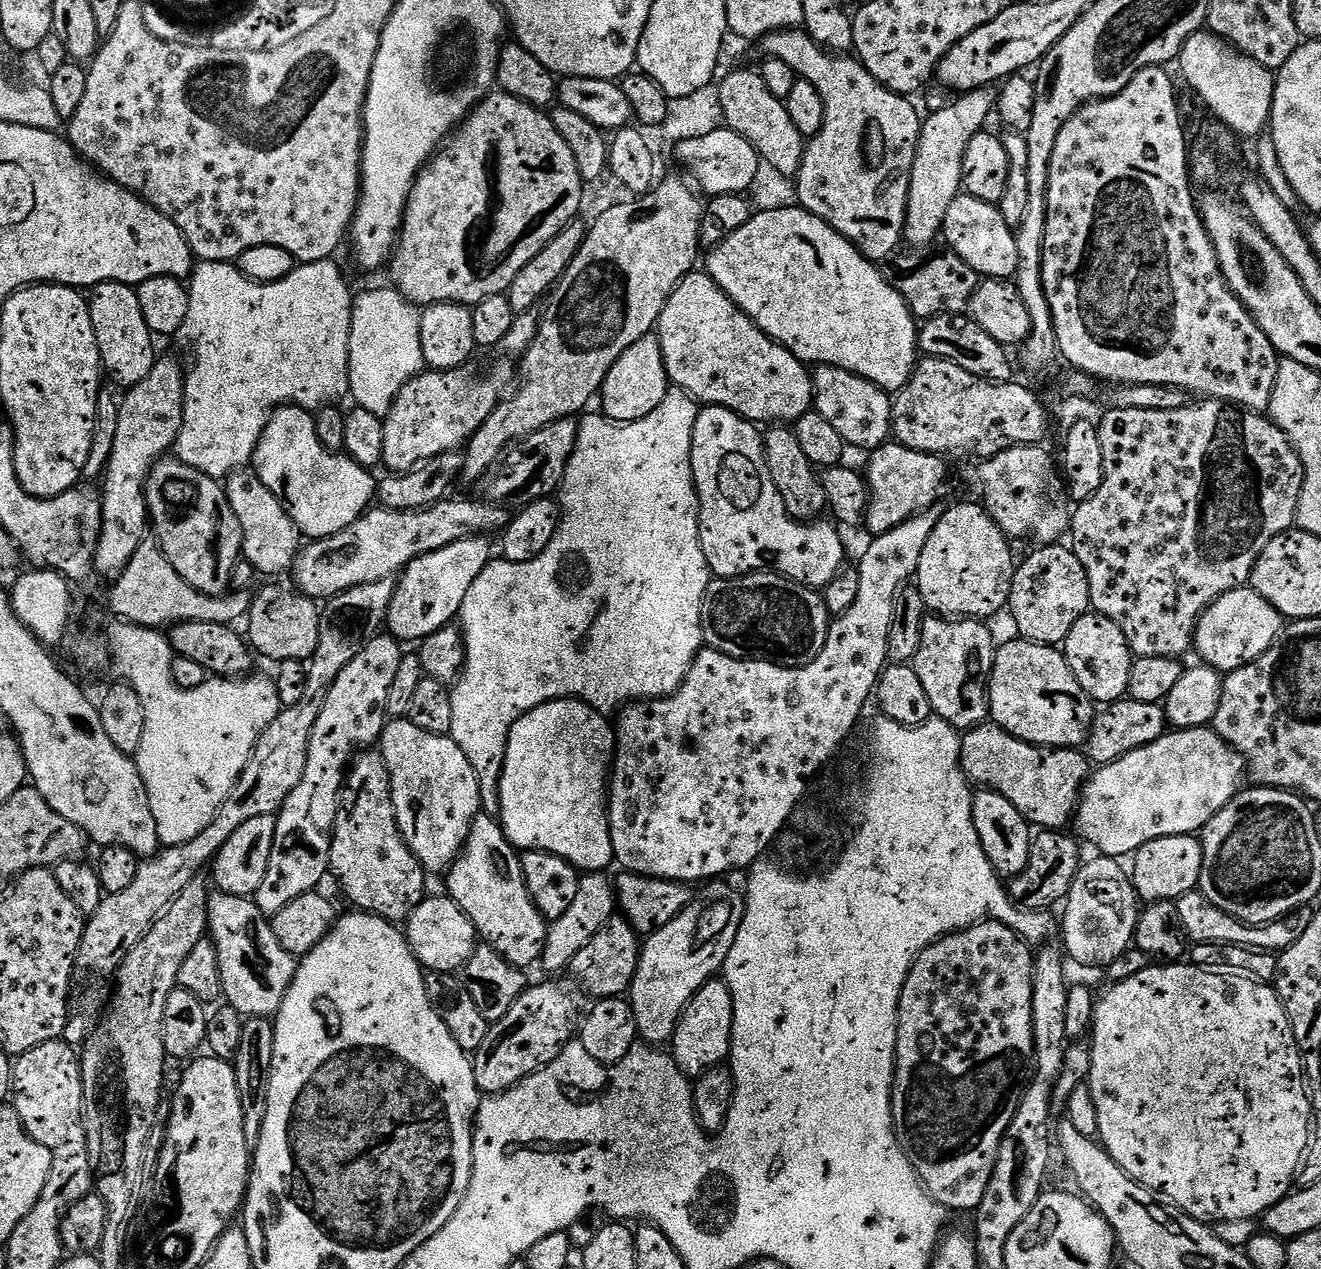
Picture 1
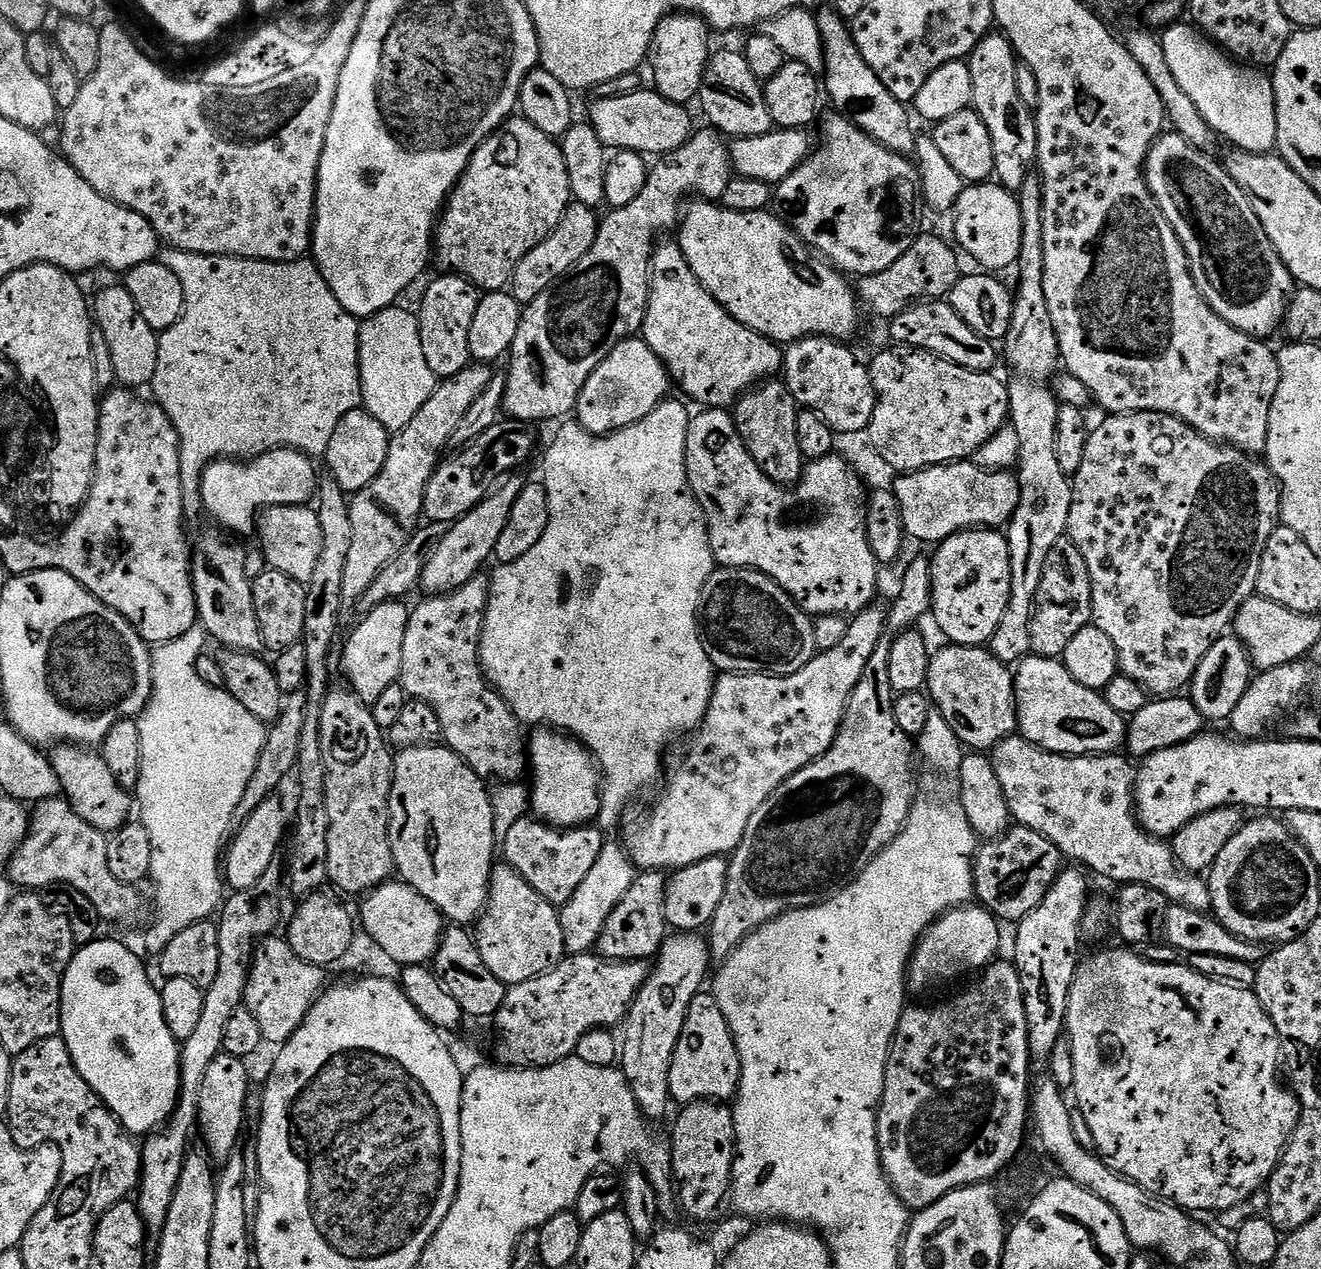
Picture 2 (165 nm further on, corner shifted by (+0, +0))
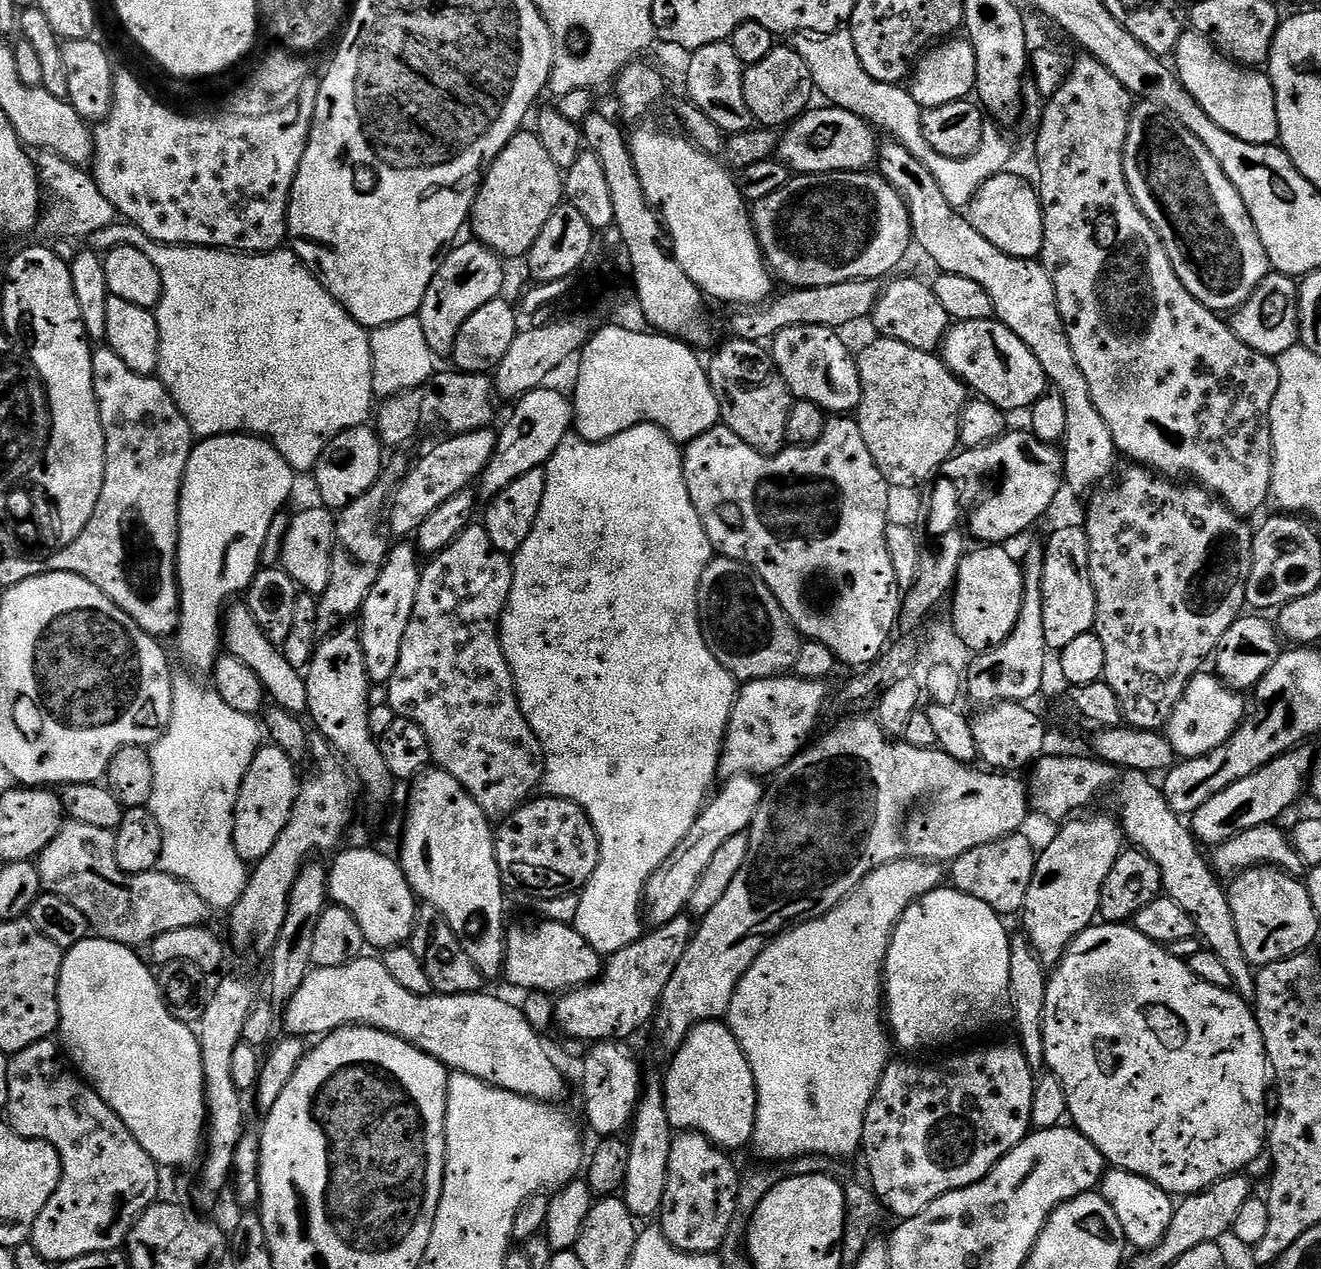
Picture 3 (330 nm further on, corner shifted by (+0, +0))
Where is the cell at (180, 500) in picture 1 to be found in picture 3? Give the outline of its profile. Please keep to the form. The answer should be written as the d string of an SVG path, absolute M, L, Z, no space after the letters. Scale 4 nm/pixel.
M229 603L222 616L222 648L227 655L238 658L250 666L254 674L262 682L265 693L270 697L271 703L277 708L292 712L298 717L303 717L308 711L308 695L306 694L306 676L303 671L290 662L286 662L283 651L266 634L262 634L262 626L250 614L247 603Z

